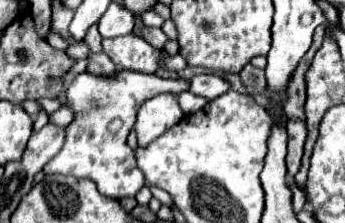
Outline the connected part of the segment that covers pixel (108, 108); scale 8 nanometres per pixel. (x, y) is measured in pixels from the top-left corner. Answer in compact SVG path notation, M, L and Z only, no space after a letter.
M117 70L117 78L93 78L93 74L79 74L67 88L69 106L77 112L69 124L69 134L61 152L51 158L43 172L45 174L67 174L77 178L89 178L97 184L97 190L109 198L135 196L145 184L143 174L137 168L135 152L127 144L129 130L135 124L137 112L149 98L169 92L179 96L189 90L189 80L159 78L155 74Z

